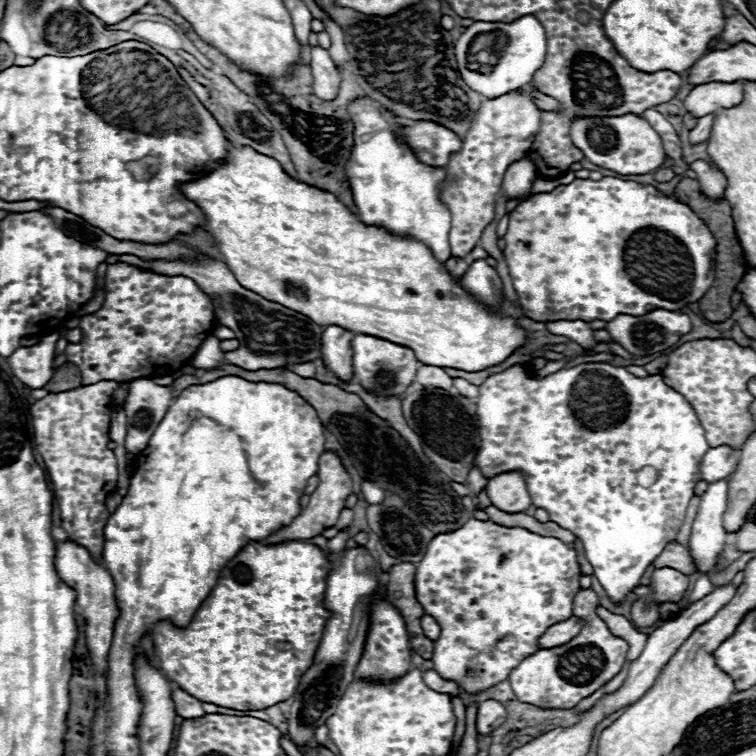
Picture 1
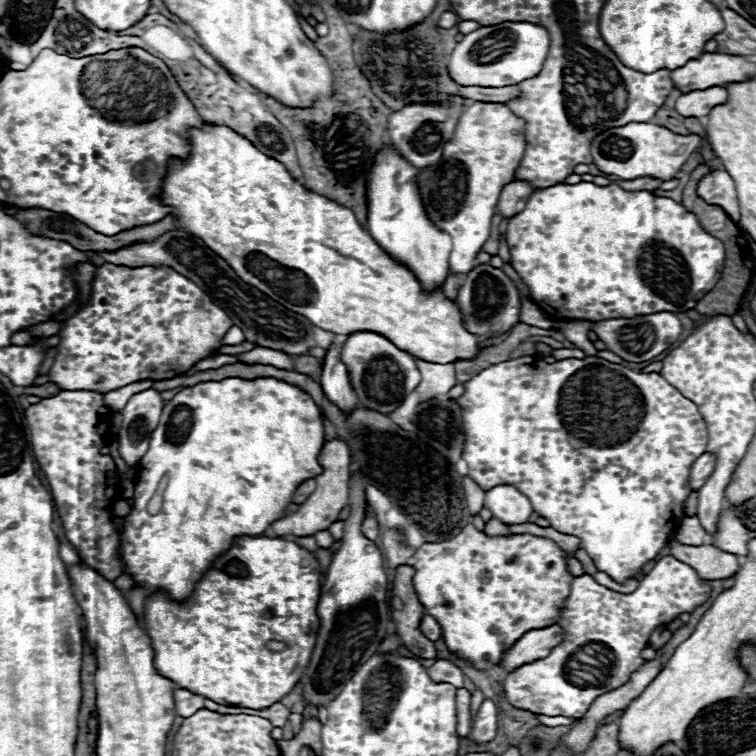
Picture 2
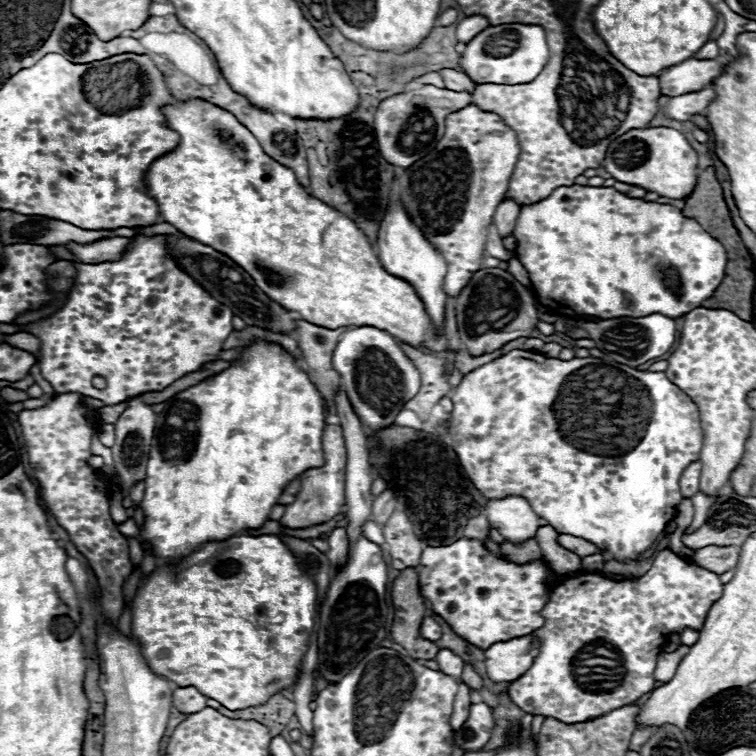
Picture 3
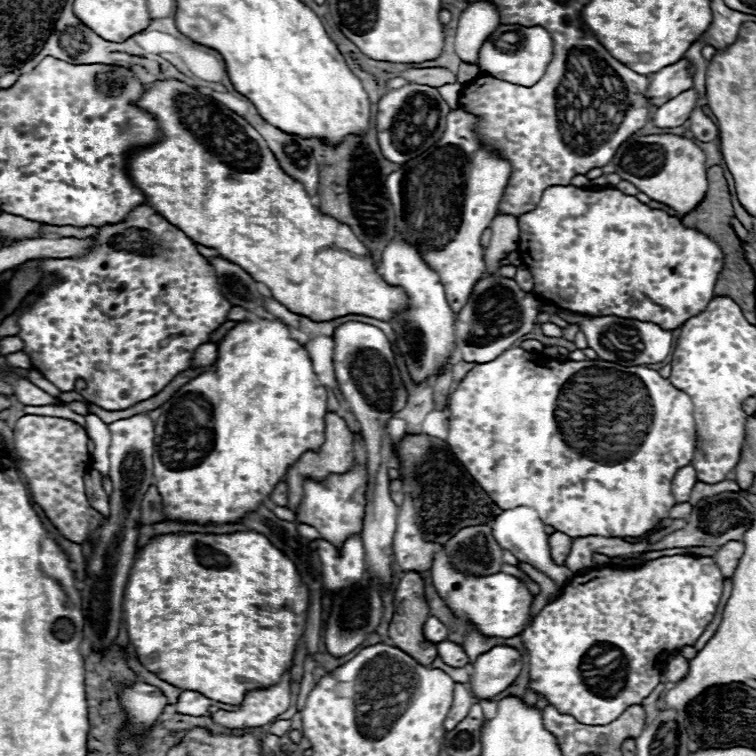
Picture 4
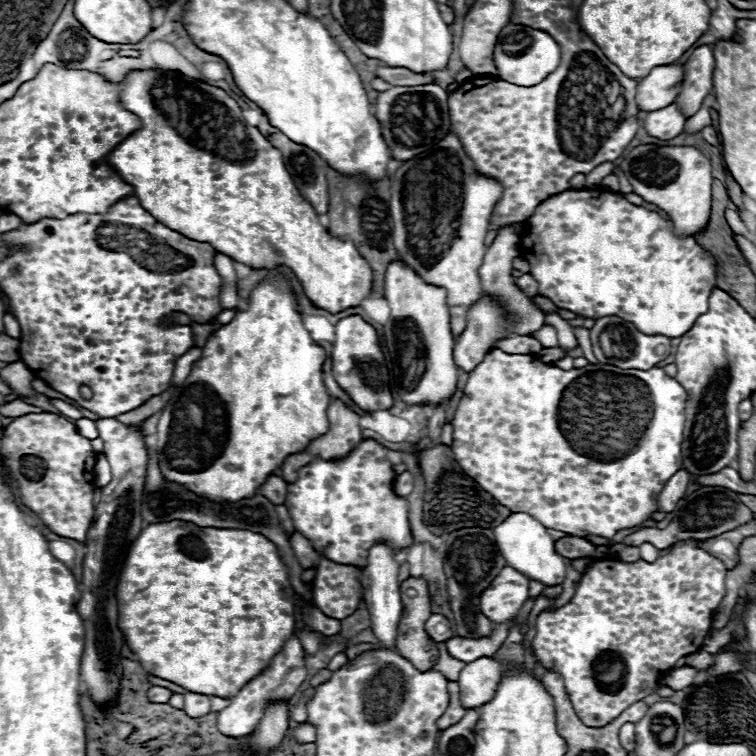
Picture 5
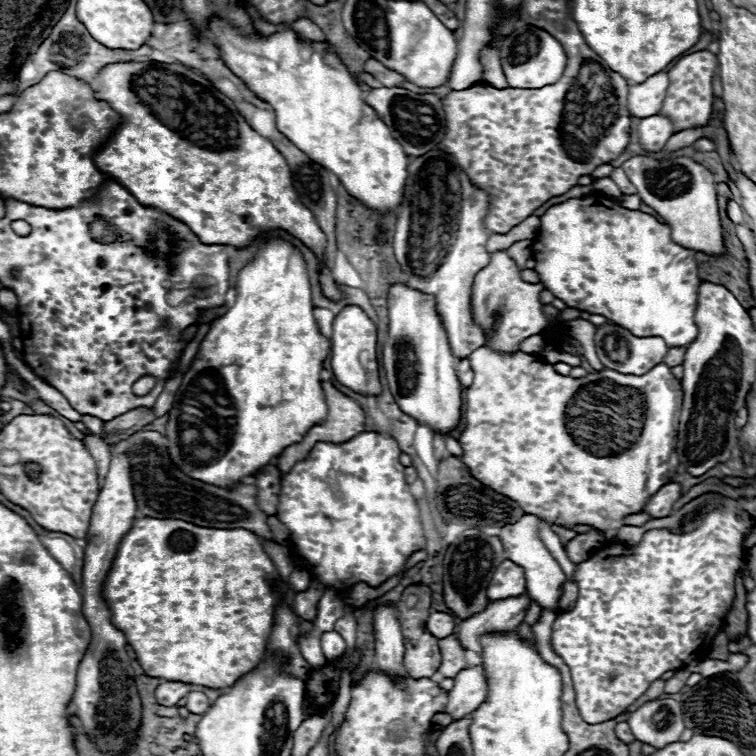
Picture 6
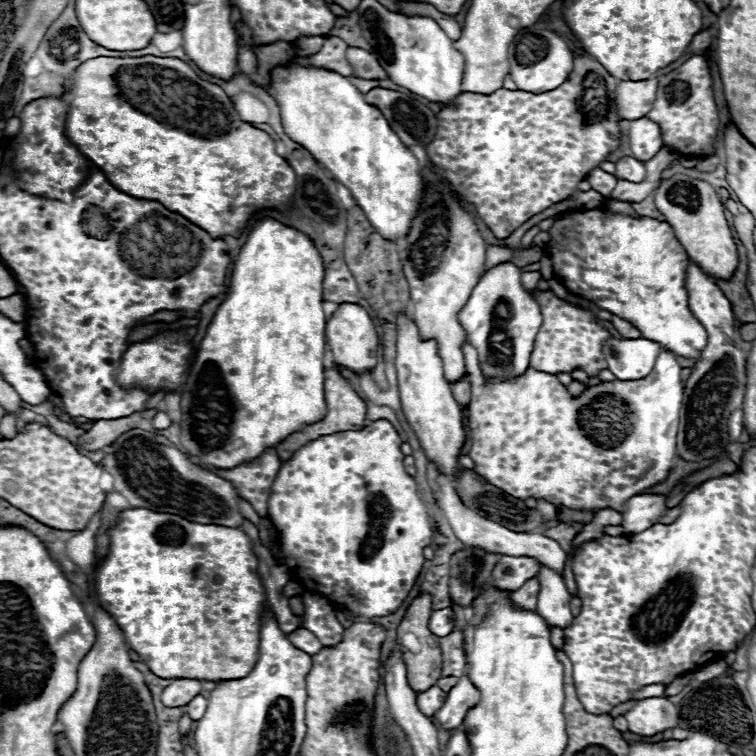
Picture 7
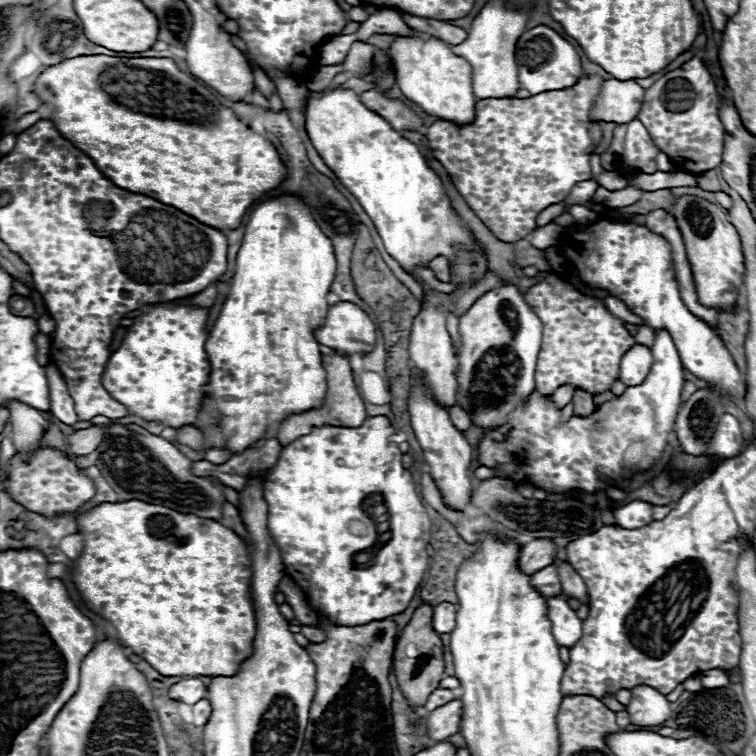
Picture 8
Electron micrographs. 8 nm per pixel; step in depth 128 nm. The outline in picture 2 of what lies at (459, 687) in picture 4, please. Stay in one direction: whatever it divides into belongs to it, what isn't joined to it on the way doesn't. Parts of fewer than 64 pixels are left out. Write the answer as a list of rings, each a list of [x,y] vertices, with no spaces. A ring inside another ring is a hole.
[[[466,688],[456,690],[456,720],[460,738],[466,738],[470,730],[470,692]]]

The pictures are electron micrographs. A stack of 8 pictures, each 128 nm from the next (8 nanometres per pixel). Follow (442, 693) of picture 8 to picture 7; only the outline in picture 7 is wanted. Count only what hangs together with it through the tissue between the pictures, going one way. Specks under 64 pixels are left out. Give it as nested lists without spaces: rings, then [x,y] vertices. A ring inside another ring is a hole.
[[[432,686],[416,696],[416,704],[424,716],[434,716],[436,710],[440,710],[440,706],[446,702],[446,698],[448,698],[446,692],[442,692],[438,686]]]

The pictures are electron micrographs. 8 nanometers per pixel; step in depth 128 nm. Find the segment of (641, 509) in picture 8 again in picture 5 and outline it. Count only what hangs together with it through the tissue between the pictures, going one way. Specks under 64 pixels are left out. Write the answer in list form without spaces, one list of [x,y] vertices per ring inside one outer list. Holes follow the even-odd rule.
[[[678,470],[662,488],[658,498],[658,510],[660,512],[672,512],[676,508],[676,502],[684,498],[686,488],[690,482],[690,474],[686,470]]]

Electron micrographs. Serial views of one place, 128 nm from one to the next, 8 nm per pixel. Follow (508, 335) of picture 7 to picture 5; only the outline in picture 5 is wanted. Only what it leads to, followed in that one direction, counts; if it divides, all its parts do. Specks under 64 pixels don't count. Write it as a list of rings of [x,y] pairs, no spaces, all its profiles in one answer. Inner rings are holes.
[[[504,226],[504,228],[498,228],[498,236],[496,240],[492,242],[492,246],[488,246],[486,254],[484,254],[484,262],[478,270],[478,276],[480,276],[480,286],[482,286],[482,294],[484,296],[492,296],[496,300],[500,300],[506,308],[506,312],[510,314],[516,314],[516,322],[514,322],[514,332],[520,334],[520,336],[526,336],[526,334],[532,334],[536,330],[540,330],[544,326],[544,318],[546,314],[534,304],[534,298],[524,294],[518,286],[516,286],[516,278],[512,276],[512,260],[520,254],[520,238],[514,234],[514,228],[512,226]]]

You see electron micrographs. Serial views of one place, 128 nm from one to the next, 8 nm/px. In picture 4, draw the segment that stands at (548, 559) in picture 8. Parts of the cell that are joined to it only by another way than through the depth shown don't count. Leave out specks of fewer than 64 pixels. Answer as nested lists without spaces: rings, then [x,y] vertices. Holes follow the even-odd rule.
[[[444,552],[436,554],[432,564],[432,582],[440,598],[450,606],[450,610],[458,618],[472,620],[482,634],[494,636],[494,638],[510,638],[524,630],[524,624],[528,622],[532,596],[528,588],[510,574],[492,574],[488,578],[468,578],[466,574],[454,572],[452,564],[448,562],[448,556]]]

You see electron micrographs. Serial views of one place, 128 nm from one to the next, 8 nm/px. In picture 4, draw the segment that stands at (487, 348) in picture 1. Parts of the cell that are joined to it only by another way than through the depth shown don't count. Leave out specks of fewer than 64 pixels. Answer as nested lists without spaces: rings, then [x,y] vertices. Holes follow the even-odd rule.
[[[178,80],[156,82],[142,94],[138,106],[156,118],[162,140],[136,150],[128,158],[128,174],[144,192],[148,206],[188,234],[188,238],[218,250],[222,258],[236,262],[242,270],[248,270],[254,280],[266,284],[274,298],[286,308],[316,322],[334,320],[346,314],[388,320],[394,312],[406,308],[404,290],[388,286],[382,280],[368,248],[348,226],[328,218],[312,206],[310,196],[300,182],[282,170],[266,140],[242,116],[202,90]]]

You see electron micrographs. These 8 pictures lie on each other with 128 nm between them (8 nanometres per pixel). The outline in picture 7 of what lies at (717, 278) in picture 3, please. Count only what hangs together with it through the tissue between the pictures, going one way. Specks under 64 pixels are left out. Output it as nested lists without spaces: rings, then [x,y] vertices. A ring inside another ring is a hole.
[[[600,208],[584,212],[564,212],[548,232],[552,240],[546,244],[546,254],[554,262],[556,276],[570,292],[586,300],[592,300],[602,310],[608,310],[632,322],[642,332],[644,338],[660,342],[664,348],[670,348],[676,356],[692,360],[700,358],[702,350],[708,344],[708,336],[704,326],[694,318],[694,314],[688,308],[688,294],[684,282],[690,258],[684,252],[682,244],[676,240],[674,230],[670,228],[668,222],[660,222],[646,216],[630,218]]]

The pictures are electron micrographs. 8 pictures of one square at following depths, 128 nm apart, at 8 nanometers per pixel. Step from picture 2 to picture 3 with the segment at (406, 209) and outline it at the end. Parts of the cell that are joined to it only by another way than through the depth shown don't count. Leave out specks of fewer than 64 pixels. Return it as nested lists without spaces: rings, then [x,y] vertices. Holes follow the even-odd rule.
[[[392,202],[388,206],[384,222],[380,222],[380,238],[378,238],[376,250],[378,250],[378,258],[380,258],[380,264],[384,266],[384,270],[414,286],[432,324],[436,326],[436,330],[442,330],[444,308],[446,308],[446,298],[448,298],[442,288],[444,274],[446,274],[446,262],[444,262],[442,254],[424,238],[424,234],[420,234],[420,230],[416,230],[416,226],[408,218],[408,214],[404,214],[404,208],[400,206],[400,202]]]

